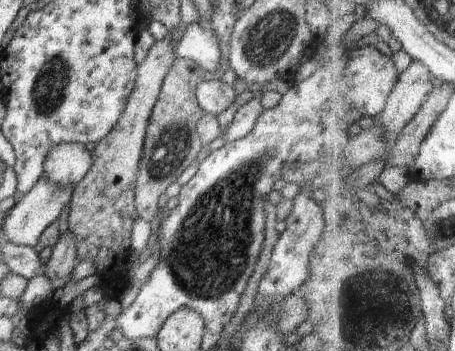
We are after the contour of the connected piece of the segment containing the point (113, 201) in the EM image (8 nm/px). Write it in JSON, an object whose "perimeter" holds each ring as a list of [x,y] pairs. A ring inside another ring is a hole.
{"perimeter":[[[180,21],[178,27],[169,29],[170,33],[161,40],[155,40],[144,57],[144,61],[137,64],[136,83],[120,115],[118,123],[112,131],[105,135],[91,152],[92,167],[86,177],[76,183],[69,201],[69,216],[67,224],[69,231],[76,239],[76,253],[78,263],[83,259],[94,261],[96,273],[101,276],[103,285],[114,289],[116,294],[112,297],[121,298],[121,292],[126,288],[127,280],[123,277],[126,273],[126,261],[130,257],[138,257],[131,248],[131,233],[134,221],[139,215],[135,208],[135,183],[138,175],[138,165],[142,159],[142,145],[144,135],[148,129],[148,121],[152,109],[158,101],[162,82],[176,61],[175,45],[187,25]]]}

